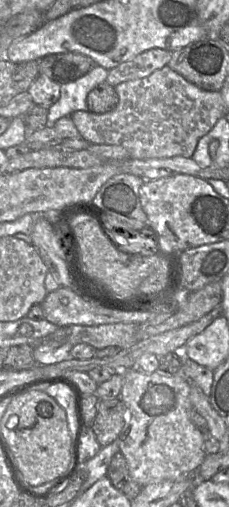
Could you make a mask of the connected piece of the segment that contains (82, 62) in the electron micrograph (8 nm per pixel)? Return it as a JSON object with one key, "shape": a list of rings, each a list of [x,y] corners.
{"shape":[[[79,53],[50,54],[39,60],[39,75],[65,84],[80,78],[89,72],[96,63]]]}

